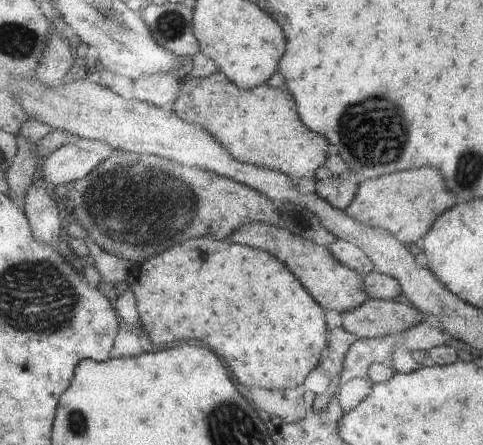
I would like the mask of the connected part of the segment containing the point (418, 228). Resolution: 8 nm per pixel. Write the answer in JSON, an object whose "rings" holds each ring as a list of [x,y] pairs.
{"rings":[[[415,168],[409,172],[396,172],[373,180],[360,181],[358,195],[345,214],[365,226],[382,228],[401,240],[405,246],[425,238],[435,221],[457,204],[457,196],[447,188],[445,176],[435,168]]]}

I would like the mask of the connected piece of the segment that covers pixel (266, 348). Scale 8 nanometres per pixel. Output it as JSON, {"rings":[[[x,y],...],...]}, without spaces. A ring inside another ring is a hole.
{"rings":[[[213,236],[192,238],[183,244],[177,244],[169,250],[161,252],[159,256],[151,258],[147,262],[142,262],[132,275],[129,287],[136,299],[141,326],[147,331],[153,344],[167,344],[167,342],[173,342],[175,338],[177,340],[179,338],[195,338],[201,342],[209,342],[209,348],[213,348],[219,356],[223,356],[229,362],[235,376],[239,378],[239,382],[249,386],[249,388],[257,386],[256,389],[282,391],[303,385],[307,376],[320,366],[323,349],[328,343],[329,332],[327,331],[327,322],[325,322],[326,309],[315,300],[314,296],[306,289],[306,285],[295,276],[294,272],[291,272],[290,268],[287,268],[283,261],[267,251],[251,248],[247,245],[231,244],[231,242],[217,240]]]}

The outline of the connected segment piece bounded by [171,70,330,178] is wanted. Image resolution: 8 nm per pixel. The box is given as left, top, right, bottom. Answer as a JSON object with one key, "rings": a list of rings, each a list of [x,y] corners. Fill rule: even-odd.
{"rings":[[[220,70],[201,79],[185,78],[171,109],[181,120],[206,128],[235,160],[271,168],[292,178],[315,178],[315,172],[325,166],[330,142],[307,128],[299,118],[295,98],[287,90],[267,84],[253,90],[242,89]]]}

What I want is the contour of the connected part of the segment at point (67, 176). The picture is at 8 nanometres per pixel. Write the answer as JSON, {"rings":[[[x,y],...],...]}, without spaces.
{"rings":[[[75,137],[72,142],[57,148],[51,153],[51,156],[41,159],[41,170],[43,172],[42,183],[49,188],[57,186],[57,184],[65,184],[79,182],[86,176],[89,176],[99,164],[103,164],[105,160],[111,158],[113,148],[109,144],[103,144],[101,141],[94,141],[83,137]]]}

